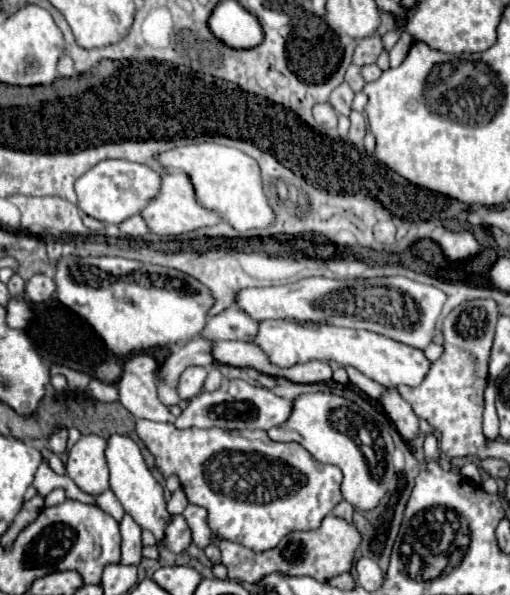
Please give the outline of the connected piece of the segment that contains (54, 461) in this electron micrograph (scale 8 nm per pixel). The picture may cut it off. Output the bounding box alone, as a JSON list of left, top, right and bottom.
[42,447,66,475]

